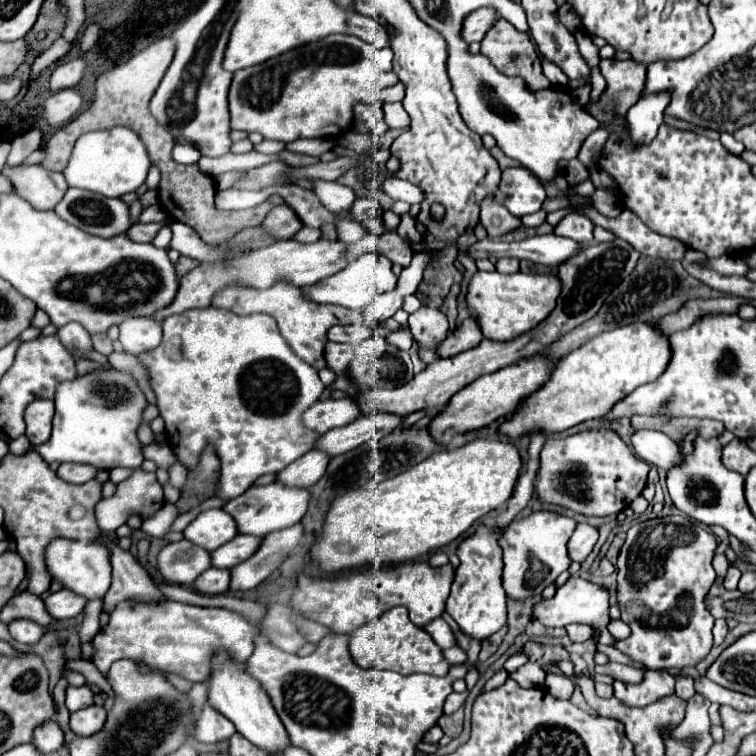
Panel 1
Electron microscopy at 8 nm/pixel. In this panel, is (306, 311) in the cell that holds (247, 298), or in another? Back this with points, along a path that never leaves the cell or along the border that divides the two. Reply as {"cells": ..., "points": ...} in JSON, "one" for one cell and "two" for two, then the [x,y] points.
{"cells":"one","points":[[299,313]]}

